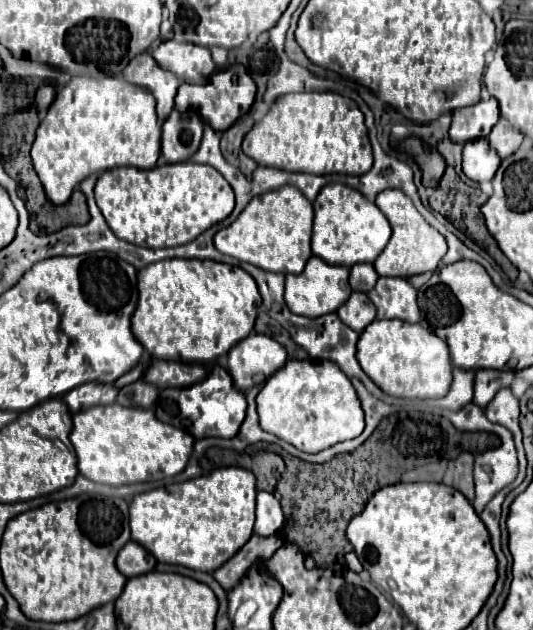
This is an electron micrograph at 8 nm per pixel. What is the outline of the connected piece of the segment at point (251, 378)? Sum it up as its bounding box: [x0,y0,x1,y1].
[229,333,287,391]

